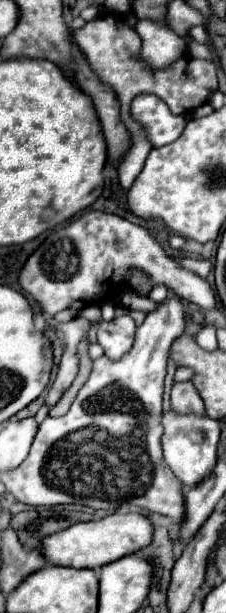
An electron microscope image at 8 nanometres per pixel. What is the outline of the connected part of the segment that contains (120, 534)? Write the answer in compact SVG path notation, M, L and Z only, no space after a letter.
M129 512L129 514L111 514L97 522L79 522L69 526L63 532L47 536L41 544L41 554L49 564L73 566L73 568L101 568L107 562L115 562L127 554L133 554L141 548L147 548L153 540L153 524L147 514Z

